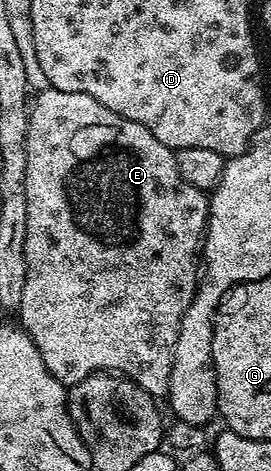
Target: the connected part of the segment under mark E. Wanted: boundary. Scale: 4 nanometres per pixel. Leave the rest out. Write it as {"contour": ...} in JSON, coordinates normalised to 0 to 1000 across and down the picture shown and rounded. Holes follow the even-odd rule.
{"contour":[[[173,185],[137,193],[125,219],[103,242],[103,291],[96,293],[96,573],[103,575],[103,618],[81,633],[66,656],[70,694],[100,705],[103,715],[140,735],[140,752],[155,752],[155,769],[240,820],[288,813],[336,790],[424,786],[487,805],[509,820],[542,828],[565,845],[605,845],[620,837],[627,811],[627,777],[635,775],[635,745],[657,713],[657,692],[672,667],[701,650],[723,622],[731,601],[731,537],[745,527],[745,503],[768,482],[771,418],[742,401],[672,378],[661,367],[649,323],[613,312],[598,301],[539,276],[509,259],[428,242],[376,217],[332,208],[332,200],[247,195],[199,185]],[[236,569],[295,569],[310,577],[310,611],[280,611],[280,603],[236,603]],[[339,569],[413,569],[428,586],[428,637],[399,645],[399,603],[369,603],[369,586],[354,586],[354,603],[339,603]],[[295,654],[339,654],[325,671],[339,679],[310,679],[310,662]]]}

